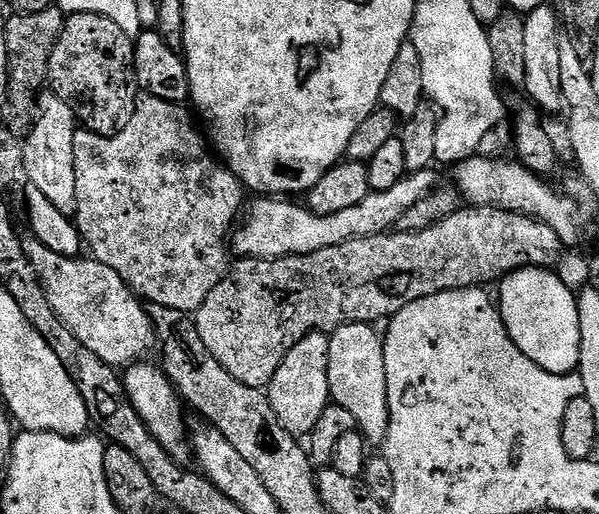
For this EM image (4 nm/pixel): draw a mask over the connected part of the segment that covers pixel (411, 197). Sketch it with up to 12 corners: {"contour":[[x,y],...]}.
{"contour":[[408,173],[353,208],[317,215],[259,196],[229,246],[239,258],[321,252],[386,234],[436,189]]}

